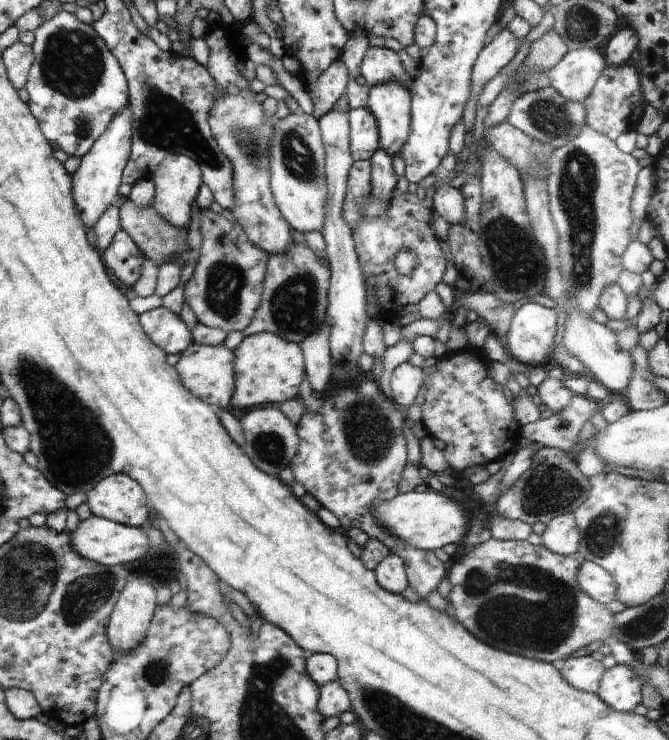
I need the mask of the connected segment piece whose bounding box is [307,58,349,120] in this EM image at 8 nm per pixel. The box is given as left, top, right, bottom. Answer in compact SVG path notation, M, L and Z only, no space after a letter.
M338 58L307 89L314 108L312 114L316 120L330 112L336 102L345 93L349 73L342 59Z

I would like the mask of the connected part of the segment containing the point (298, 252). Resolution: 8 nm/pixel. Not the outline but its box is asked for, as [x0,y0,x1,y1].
[242,243,330,344]

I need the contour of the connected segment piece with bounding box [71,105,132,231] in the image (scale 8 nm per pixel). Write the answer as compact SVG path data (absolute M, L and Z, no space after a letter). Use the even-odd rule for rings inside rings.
M124 108L112 118L104 134L94 142L92 148L81 158L81 162L72 177L72 198L76 212L86 230L96 226L96 221L117 201L118 188L122 184L122 173L128 165L131 153L132 108Z

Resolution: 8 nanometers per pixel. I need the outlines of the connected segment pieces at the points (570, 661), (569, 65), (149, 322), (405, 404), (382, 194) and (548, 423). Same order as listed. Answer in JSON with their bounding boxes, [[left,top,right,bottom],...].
[[558,655,605,694],[546,48,608,103],[139,307,193,354],[390,361,424,411],[369,148,398,200],[521,395,601,453]]

